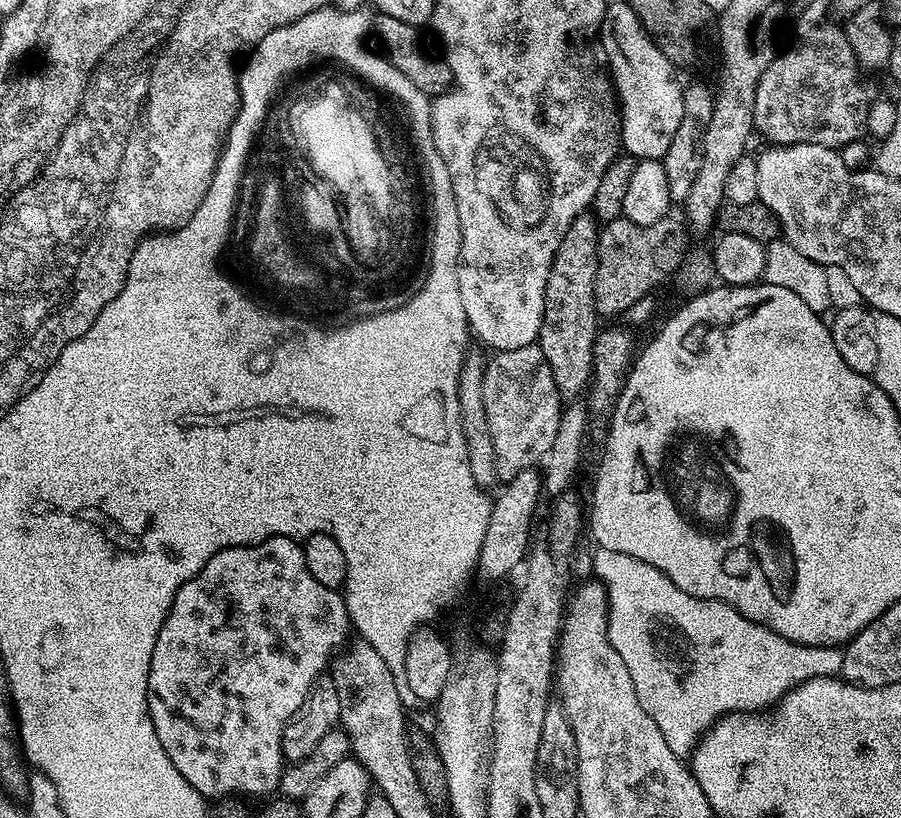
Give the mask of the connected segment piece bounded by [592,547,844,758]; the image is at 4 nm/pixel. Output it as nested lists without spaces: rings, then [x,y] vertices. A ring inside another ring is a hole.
[[[597,547],[595,551],[596,557],[592,560],[593,566],[596,567],[594,576],[604,585],[608,595],[608,637],[614,650],[618,650],[622,662],[626,662],[626,670],[630,670],[630,678],[634,678],[634,690],[638,694],[638,702],[642,702],[642,710],[646,710],[646,714],[650,714],[650,718],[654,718],[654,722],[658,722],[658,730],[662,730],[670,750],[674,750],[676,756],[691,757],[692,751],[699,745],[708,729],[724,716],[729,716],[731,712],[758,712],[771,709],[789,690],[798,687],[802,682],[819,676],[836,676],[840,672],[844,654],[839,647],[806,646],[790,640],[784,644],[787,639],[782,638],[782,634],[774,634],[774,630],[746,618],[737,608],[726,602],[698,598],[686,594],[686,590],[678,590],[678,586],[674,586],[674,582],[670,582],[670,578],[666,578],[666,574],[662,574],[662,570],[658,570],[638,558],[630,558],[630,554],[618,554],[618,550],[606,550],[602,547]]]

